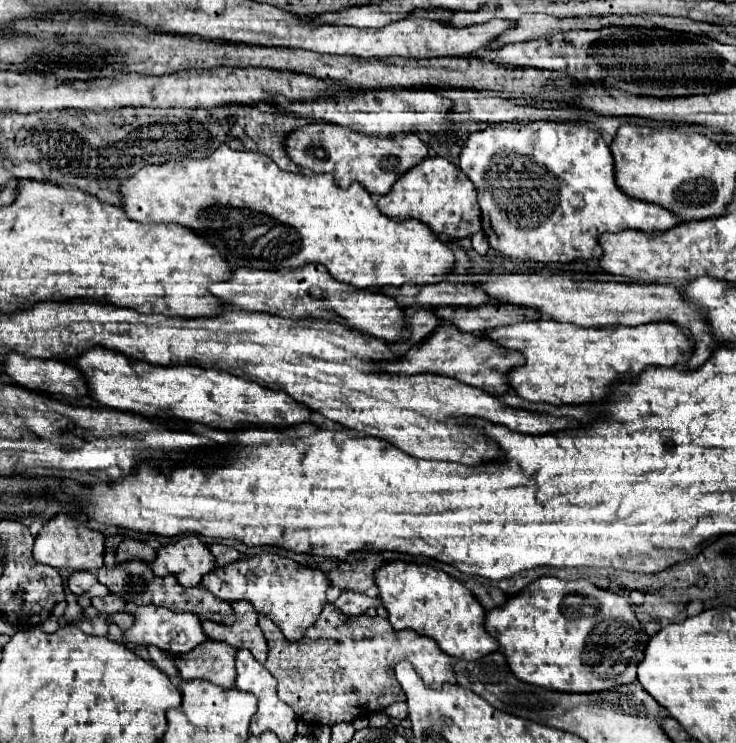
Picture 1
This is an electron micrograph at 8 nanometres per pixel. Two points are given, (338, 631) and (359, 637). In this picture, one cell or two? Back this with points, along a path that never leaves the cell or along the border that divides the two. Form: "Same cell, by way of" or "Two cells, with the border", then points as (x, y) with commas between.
Same cell, by way of (351, 628)

